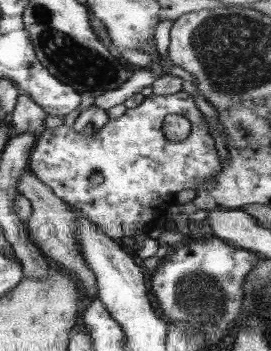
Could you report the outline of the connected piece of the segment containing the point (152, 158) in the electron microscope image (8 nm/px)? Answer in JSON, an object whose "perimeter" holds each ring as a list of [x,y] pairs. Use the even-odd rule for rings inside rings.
{"perimeter":[[[181,90],[176,94],[145,97],[136,108],[127,109],[120,118],[110,120],[97,134],[83,136],[71,126],[62,124],[57,128],[43,128],[37,134],[36,146],[32,148],[29,169],[46,184],[63,202],[87,216],[104,233],[116,241],[129,240],[129,236],[149,236],[161,217],[165,217],[170,205],[175,204],[175,194],[181,190],[198,187],[205,179],[220,169],[220,159],[215,141],[205,124],[205,116],[191,94]],[[168,114],[185,117],[191,123],[191,131],[183,142],[169,141],[163,134],[163,119]],[[91,174],[104,176],[100,184],[91,183]]]}

